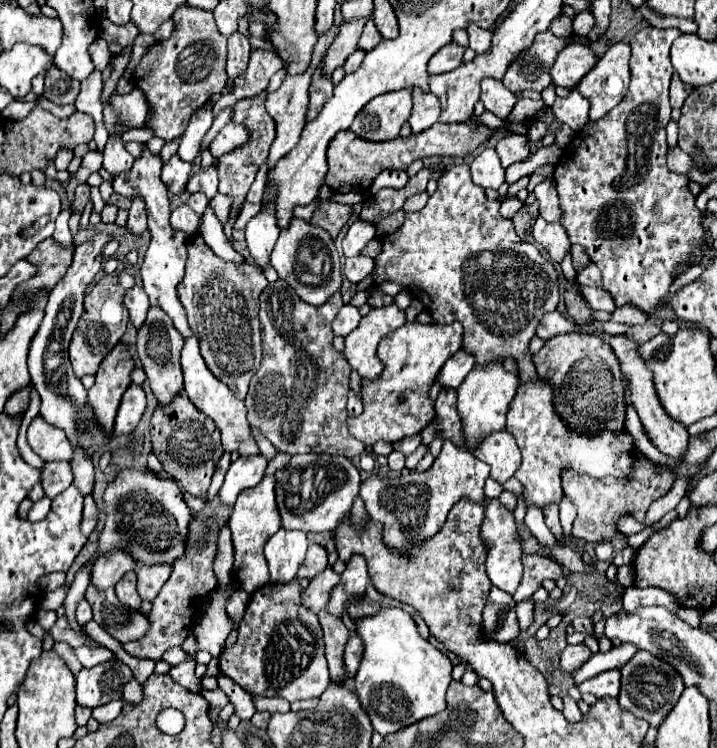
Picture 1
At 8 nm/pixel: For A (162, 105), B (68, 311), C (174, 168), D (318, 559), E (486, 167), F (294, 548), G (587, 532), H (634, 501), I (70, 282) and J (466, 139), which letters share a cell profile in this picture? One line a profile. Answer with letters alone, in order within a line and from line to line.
A
B I
C
D
E
F
G H
J

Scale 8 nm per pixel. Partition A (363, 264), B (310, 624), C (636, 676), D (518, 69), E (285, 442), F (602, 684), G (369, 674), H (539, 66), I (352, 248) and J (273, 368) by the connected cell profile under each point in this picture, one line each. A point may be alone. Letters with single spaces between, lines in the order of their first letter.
A
B
C
D H
E J
F
G
I

